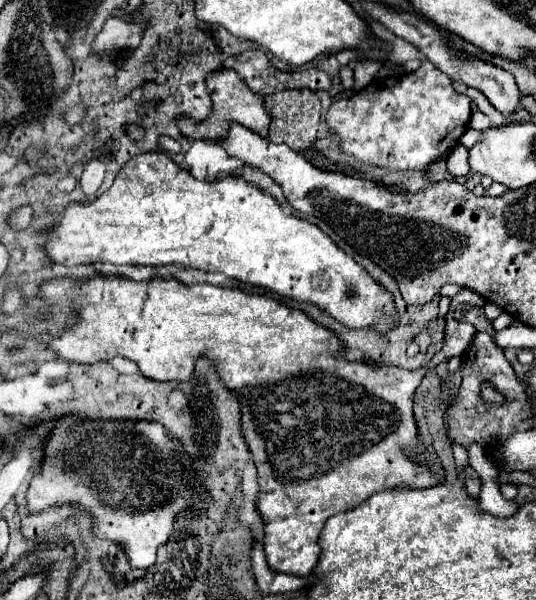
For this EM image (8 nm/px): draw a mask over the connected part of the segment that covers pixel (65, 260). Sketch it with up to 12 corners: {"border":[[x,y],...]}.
{"border":[[142,153],[46,251],[224,273],[350,329],[388,291],[240,177]]}

